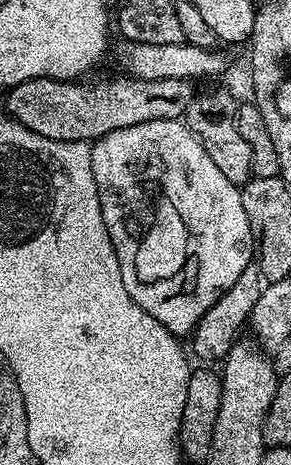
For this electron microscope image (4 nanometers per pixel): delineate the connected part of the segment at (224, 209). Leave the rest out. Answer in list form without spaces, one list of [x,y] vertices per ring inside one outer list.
[[[173,118],[172,120],[148,120],[148,124],[132,124],[132,128],[120,128],[116,132],[108,132],[108,136],[99,138],[91,145],[92,176],[96,176],[96,188],[100,196],[100,208],[104,216],[104,224],[108,228],[108,236],[116,248],[116,260],[120,264],[120,276],[124,280],[124,288],[128,288],[128,296],[148,312],[148,316],[156,316],[168,332],[175,336],[190,336],[194,333],[197,322],[213,306],[219,305],[222,297],[233,285],[240,280],[240,274],[251,269],[255,261],[254,237],[248,220],[248,212],[244,212],[242,192],[239,187],[227,179],[216,168],[211,157],[204,150],[204,145],[196,135],[189,130],[185,121]]]

